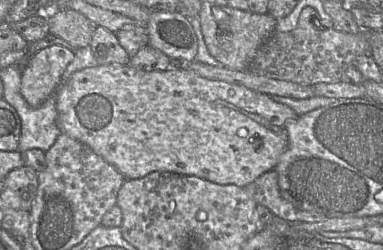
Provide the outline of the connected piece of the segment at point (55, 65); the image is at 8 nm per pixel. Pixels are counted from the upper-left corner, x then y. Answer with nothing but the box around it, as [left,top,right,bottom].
[20,45,75,108]

